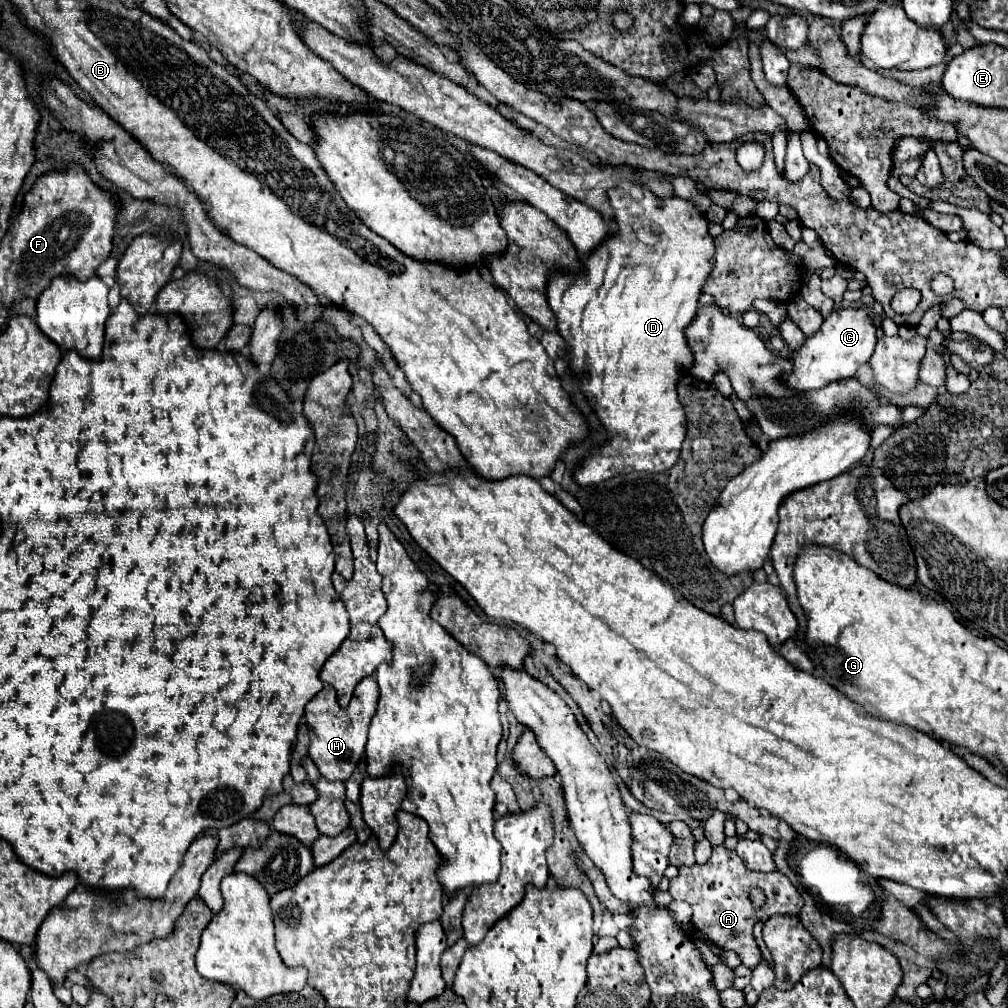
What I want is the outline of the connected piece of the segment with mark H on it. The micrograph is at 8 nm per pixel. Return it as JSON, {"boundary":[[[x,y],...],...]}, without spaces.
{"boundary":[[[366,677],[356,685],[354,697],[346,709],[338,705],[336,691],[330,685],[324,685],[324,689],[306,705],[306,723],[310,729],[310,749],[308,755],[316,763],[318,771],[328,781],[346,781],[356,763],[360,761],[364,747],[366,747],[366,733],[372,715],[376,713],[378,705],[378,685],[372,677]]]}

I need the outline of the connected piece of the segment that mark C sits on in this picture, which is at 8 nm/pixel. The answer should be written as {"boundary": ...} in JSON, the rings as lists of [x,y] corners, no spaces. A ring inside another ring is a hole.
{"boundary":[[[834,309],[822,323],[822,327],[804,339],[804,343],[788,357],[792,363],[790,373],[782,373],[780,381],[792,391],[812,391],[834,381],[846,381],[854,377],[856,369],[864,365],[874,353],[876,327],[866,309]]]}

